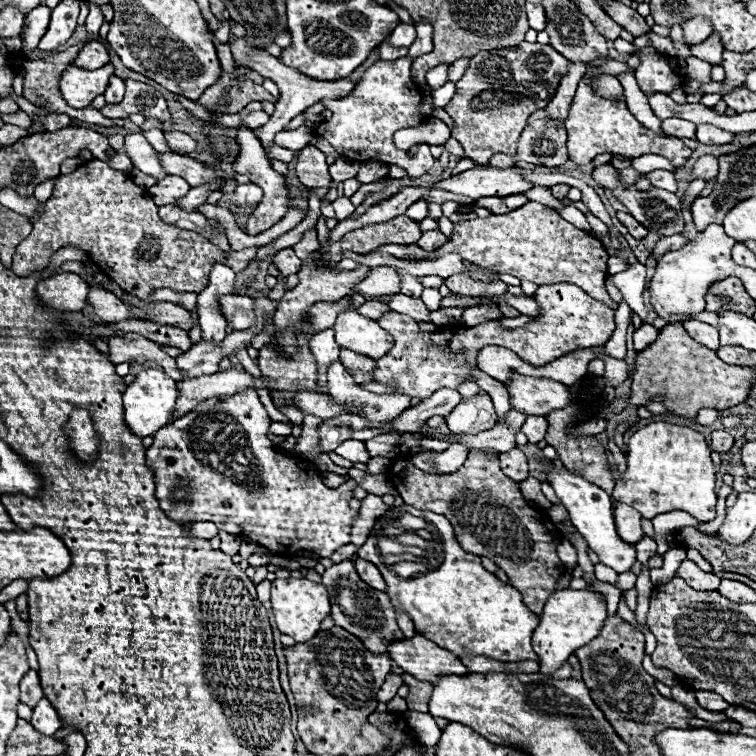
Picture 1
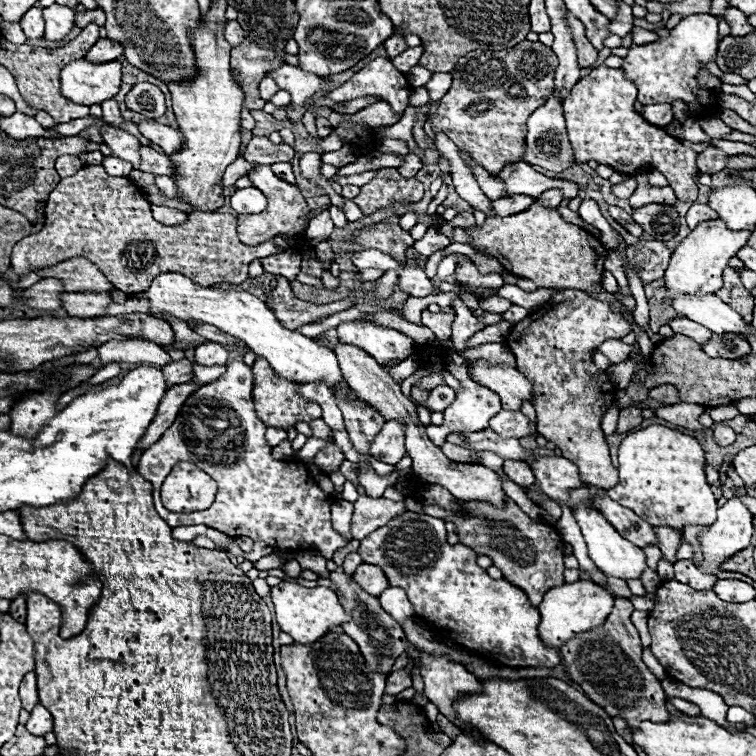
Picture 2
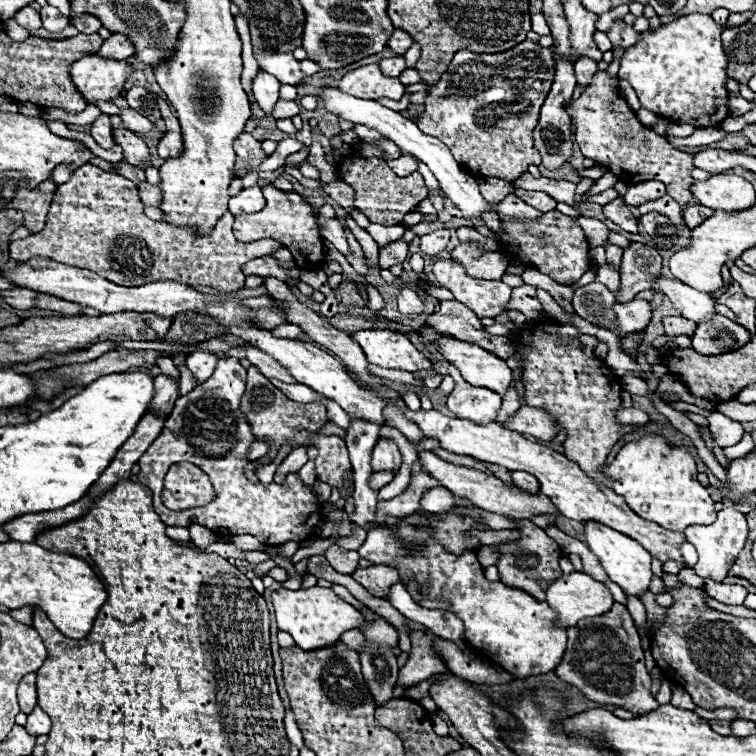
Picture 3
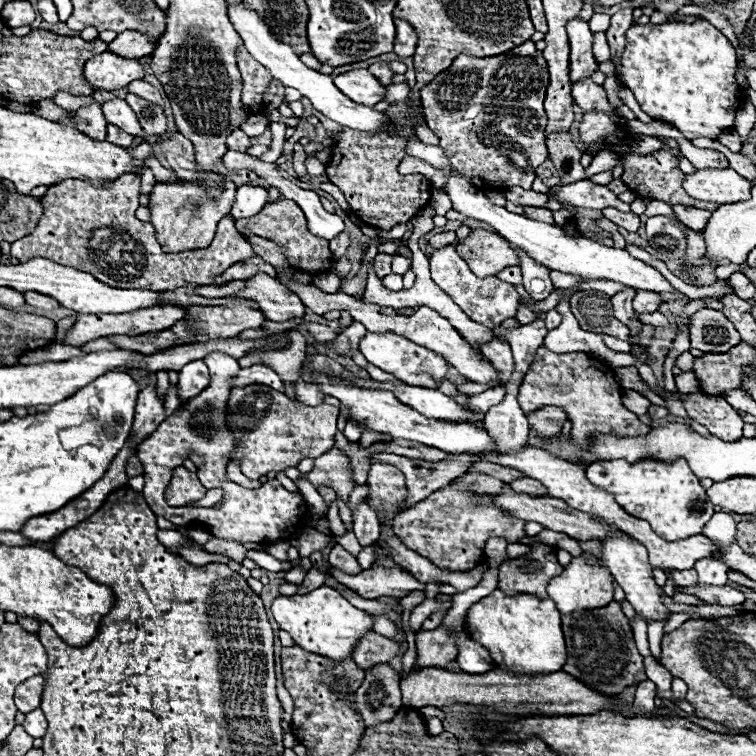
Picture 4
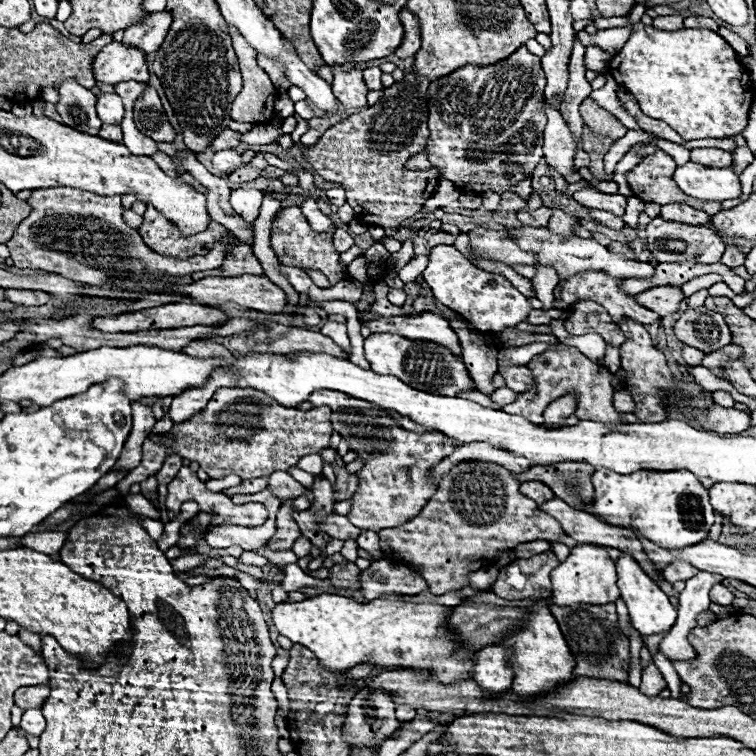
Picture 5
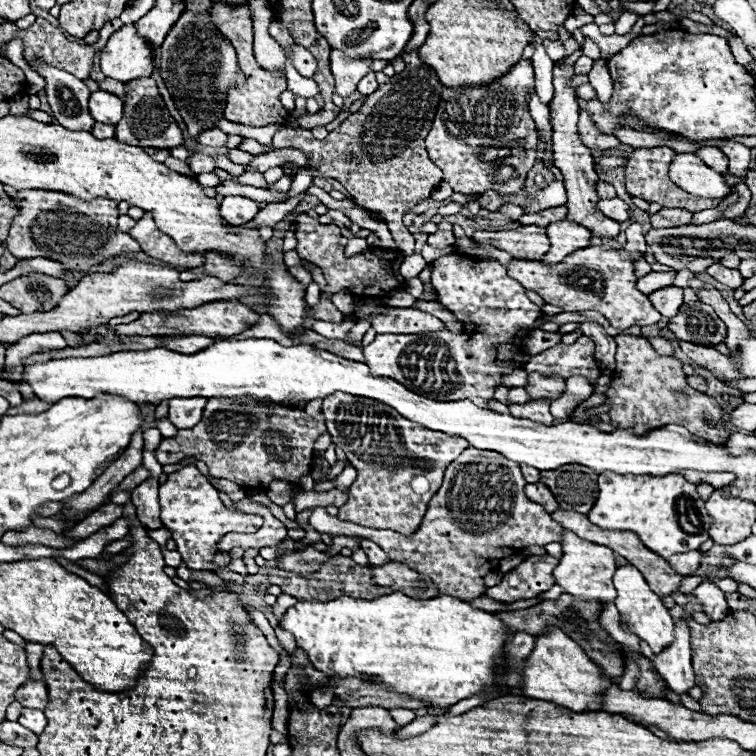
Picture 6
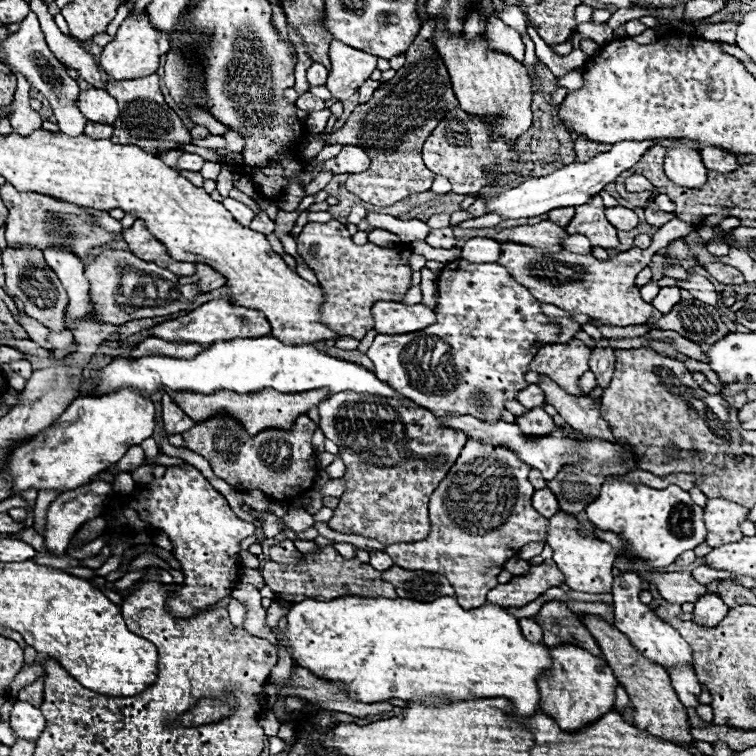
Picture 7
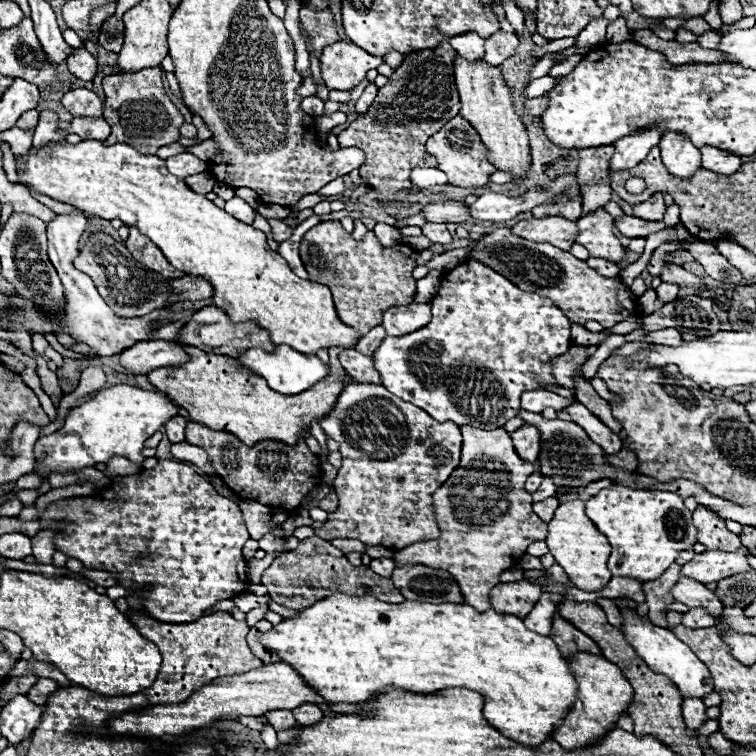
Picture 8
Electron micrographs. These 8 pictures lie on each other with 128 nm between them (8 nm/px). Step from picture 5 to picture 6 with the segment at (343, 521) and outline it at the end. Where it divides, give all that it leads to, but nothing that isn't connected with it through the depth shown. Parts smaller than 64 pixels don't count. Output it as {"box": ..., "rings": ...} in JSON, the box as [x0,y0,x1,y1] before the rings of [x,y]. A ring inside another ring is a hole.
{"box":[310,448,562,600],"rings":[[[466,448],[444,474],[440,490],[428,504],[420,528],[404,538],[392,530],[374,530],[342,522],[336,516],[326,514],[322,506],[312,510],[310,526],[328,536],[358,536],[374,540],[392,562],[406,564],[408,568],[426,574],[434,580],[440,594],[458,596],[458,600],[474,600],[484,596],[484,576],[492,572],[496,562],[526,546],[546,546],[558,542],[562,526],[540,506],[526,498],[526,480],[520,474],[520,466],[506,460],[498,452],[482,452],[478,448]]]}

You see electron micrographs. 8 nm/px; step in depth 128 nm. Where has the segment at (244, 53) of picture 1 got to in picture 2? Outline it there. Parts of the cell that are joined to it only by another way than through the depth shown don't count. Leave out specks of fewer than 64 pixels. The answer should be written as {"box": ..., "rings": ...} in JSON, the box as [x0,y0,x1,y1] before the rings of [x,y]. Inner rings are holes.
{"box":[268,64,332,106],"rings":[[[282,64],[278,70],[268,72],[268,76],[274,78],[282,90],[288,90],[292,94],[292,106],[302,106],[318,90],[328,90],[332,86],[330,82],[290,64]]]}

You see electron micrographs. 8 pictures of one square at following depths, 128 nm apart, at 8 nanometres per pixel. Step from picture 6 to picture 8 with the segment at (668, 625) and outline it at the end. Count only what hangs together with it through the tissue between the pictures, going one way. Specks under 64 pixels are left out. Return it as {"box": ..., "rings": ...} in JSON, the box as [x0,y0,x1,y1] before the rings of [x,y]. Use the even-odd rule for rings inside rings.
{"box":[620,610,714,698],"rings":[[[620,610],[624,616],[624,626],[622,632],[626,636],[626,640],[636,648],[636,652],[644,658],[644,662],[658,674],[668,676],[668,680],[678,688],[680,696],[698,696],[704,698],[714,690],[714,680],[708,672],[708,668],[696,658],[696,654],[684,644],[680,642],[668,628],[660,628],[654,626],[650,622],[646,622],[644,618],[640,618],[634,610]]]}

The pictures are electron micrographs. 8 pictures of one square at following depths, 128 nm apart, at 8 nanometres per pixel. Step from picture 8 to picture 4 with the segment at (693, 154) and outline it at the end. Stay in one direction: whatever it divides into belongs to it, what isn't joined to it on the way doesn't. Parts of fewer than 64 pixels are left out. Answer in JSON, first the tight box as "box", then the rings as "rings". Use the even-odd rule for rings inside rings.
{"box":[682,132,752,204],"rings":[[[736,132],[721,134],[717,140],[733,153],[738,153],[742,148],[741,138]],[[708,168],[686,174],[682,188],[702,202],[732,204],[748,200],[752,184],[732,168]]]}

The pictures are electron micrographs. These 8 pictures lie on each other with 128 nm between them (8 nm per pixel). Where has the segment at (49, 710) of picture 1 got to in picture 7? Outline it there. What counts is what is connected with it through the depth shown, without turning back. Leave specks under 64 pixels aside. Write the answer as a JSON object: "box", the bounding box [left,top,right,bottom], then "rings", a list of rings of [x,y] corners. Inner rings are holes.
{"box":[8,700,46,740],"rings":[[[22,700],[14,702],[8,722],[10,722],[10,728],[14,730],[14,736],[22,740],[38,740],[38,736],[42,734],[42,728],[46,726],[42,712]]]}

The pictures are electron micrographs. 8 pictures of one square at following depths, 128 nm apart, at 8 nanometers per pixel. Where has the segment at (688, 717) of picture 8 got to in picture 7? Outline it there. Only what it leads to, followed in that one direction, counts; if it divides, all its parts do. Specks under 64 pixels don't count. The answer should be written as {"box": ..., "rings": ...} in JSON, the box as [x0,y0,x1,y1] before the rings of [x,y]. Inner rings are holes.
{"box":[668,668,702,708],"rings":[[[676,668],[676,670],[668,670],[670,678],[672,678],[672,686],[680,698],[680,702],[688,708],[696,708],[700,702],[698,702],[698,696],[702,692],[702,686],[696,678],[696,674],[690,670],[690,668]]]}

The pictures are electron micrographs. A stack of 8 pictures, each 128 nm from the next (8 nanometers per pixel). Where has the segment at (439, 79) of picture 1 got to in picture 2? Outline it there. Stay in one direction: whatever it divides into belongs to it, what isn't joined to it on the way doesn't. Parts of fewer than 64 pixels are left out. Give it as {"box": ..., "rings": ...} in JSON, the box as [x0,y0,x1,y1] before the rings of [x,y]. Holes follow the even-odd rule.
{"box":[404,66,432,88],"rings":[[[414,66],[414,68],[408,70],[404,76],[406,76],[406,80],[410,80],[410,86],[412,86],[412,88],[418,88],[418,86],[424,86],[424,84],[430,80],[432,72],[428,72],[428,70],[420,68],[420,66]]]}

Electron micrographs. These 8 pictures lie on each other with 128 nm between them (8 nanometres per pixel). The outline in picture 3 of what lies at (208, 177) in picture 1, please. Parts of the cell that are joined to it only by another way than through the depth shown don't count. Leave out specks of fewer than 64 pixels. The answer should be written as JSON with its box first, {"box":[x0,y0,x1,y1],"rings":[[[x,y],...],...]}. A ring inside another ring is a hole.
{"box":[110,116,150,168],"rings":[[[110,116],[110,122],[112,122],[114,142],[124,148],[126,162],[128,162],[128,164],[134,164],[134,166],[144,164],[144,168],[150,166],[150,154],[148,154],[146,142],[144,142],[142,138],[138,138],[134,132],[126,132],[126,130],[122,128],[122,122],[120,122],[118,116]]]}

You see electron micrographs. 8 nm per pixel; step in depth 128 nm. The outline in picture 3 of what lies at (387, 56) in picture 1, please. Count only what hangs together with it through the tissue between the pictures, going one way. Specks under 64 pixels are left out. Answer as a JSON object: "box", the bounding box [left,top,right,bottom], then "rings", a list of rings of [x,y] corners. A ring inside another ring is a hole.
{"box":[388,28,414,54],"rings":[[[396,28],[394,30],[394,34],[392,34],[392,38],[390,38],[390,42],[388,42],[388,46],[396,52],[396,54],[406,54],[406,50],[410,48],[414,44],[414,40],[408,36],[408,32],[404,32],[402,28]]]}

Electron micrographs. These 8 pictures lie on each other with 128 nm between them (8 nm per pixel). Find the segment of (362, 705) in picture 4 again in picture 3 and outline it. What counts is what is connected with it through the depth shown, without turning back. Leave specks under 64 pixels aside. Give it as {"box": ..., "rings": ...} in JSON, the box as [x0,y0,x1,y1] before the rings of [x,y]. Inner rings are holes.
{"box":[358,618,398,708],"rings":[[[382,618],[372,622],[370,626],[368,622],[364,622],[358,630],[362,630],[368,640],[368,646],[360,652],[362,674],[366,676],[376,708],[380,708],[382,704],[394,700],[398,666],[392,648],[398,642],[398,632]]]}

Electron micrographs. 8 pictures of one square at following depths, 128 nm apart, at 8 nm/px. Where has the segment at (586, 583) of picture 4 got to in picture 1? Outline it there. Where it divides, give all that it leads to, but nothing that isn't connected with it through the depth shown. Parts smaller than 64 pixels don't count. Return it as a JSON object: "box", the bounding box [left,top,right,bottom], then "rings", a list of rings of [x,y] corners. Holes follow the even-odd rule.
{"box":[532,588,608,676],"rings":[[[564,588],[564,590],[552,592],[544,604],[540,624],[532,634],[534,652],[540,656],[540,672],[546,676],[552,676],[552,672],[560,668],[576,648],[588,644],[592,638],[598,636],[606,616],[608,616],[606,602],[602,600],[602,596],[598,596],[588,588],[584,590]]]}

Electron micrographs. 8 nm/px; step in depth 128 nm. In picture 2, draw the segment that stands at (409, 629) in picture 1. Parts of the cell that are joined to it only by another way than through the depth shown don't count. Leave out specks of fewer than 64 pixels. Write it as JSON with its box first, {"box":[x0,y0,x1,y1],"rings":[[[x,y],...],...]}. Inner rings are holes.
{"box":[378,586,414,622],"rings":[[[390,586],[384,594],[378,596],[382,608],[396,620],[396,622],[404,622],[406,618],[414,616],[414,606],[410,604],[406,592],[398,586]]]}

